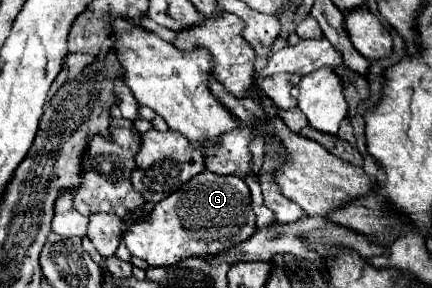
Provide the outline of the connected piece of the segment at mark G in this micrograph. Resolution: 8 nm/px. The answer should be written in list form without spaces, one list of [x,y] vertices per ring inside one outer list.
[[[202,171],[176,193],[156,203],[146,219],[130,225],[124,243],[134,257],[144,259],[152,267],[166,267],[182,257],[212,255],[228,249],[234,243],[246,241],[254,231],[256,215],[250,207],[250,189],[244,179]]]

